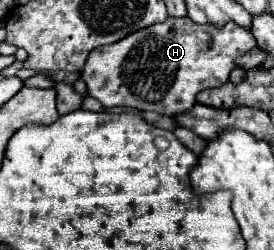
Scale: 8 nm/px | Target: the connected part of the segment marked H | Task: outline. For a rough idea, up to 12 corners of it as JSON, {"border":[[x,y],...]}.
{"border":[[167,17],[93,49],[103,107],[177,115],[255,47],[229,21]]}

